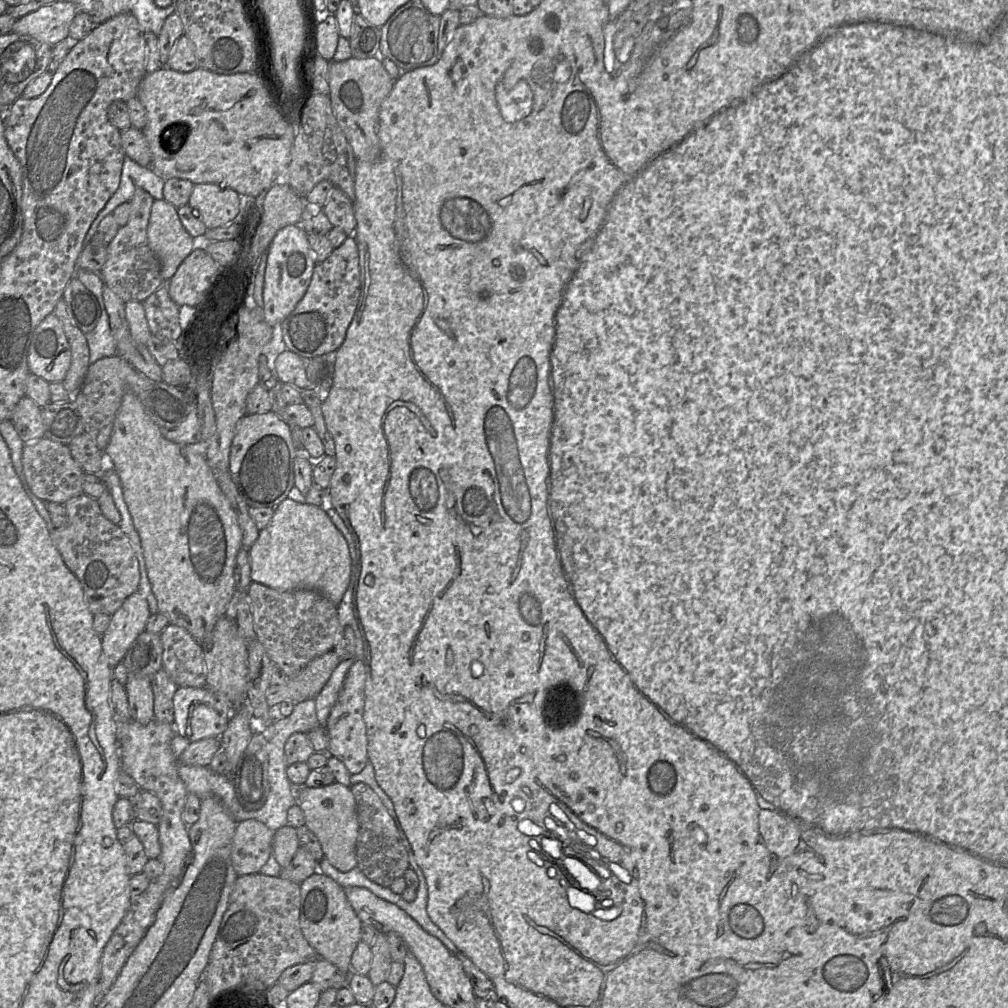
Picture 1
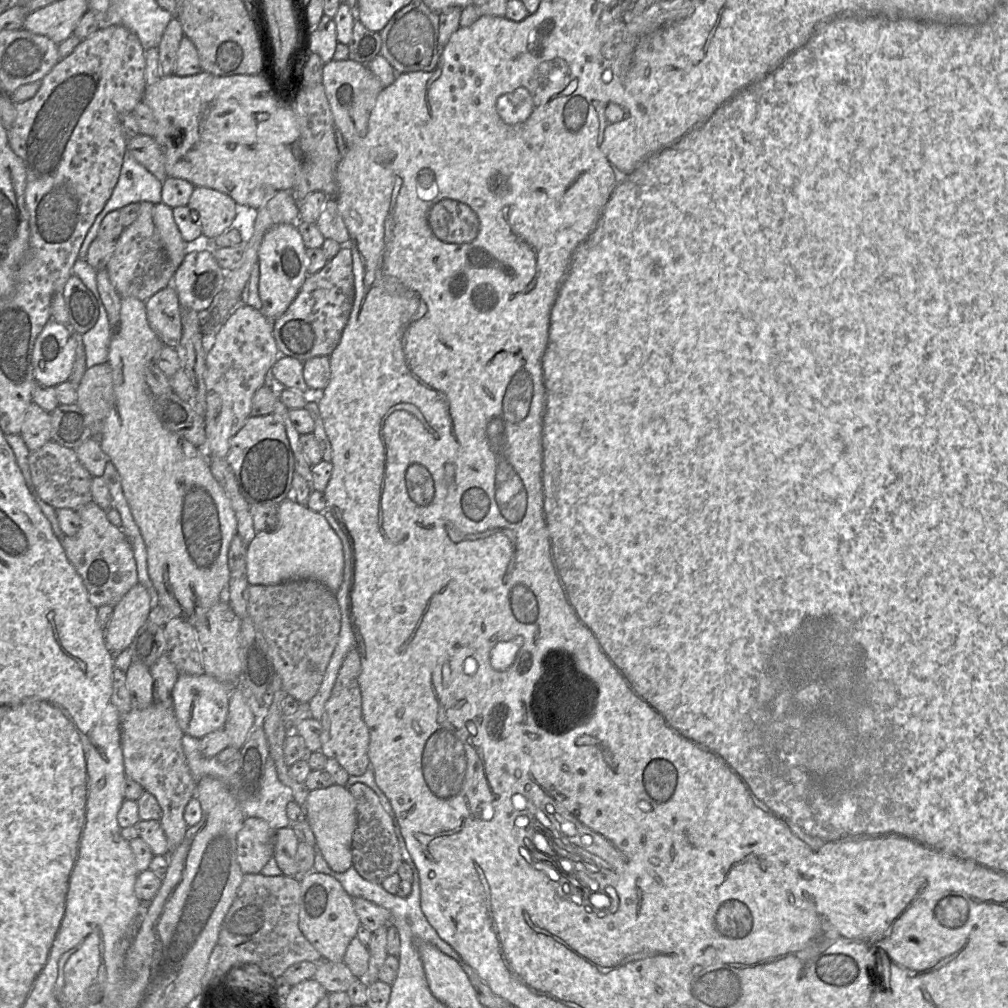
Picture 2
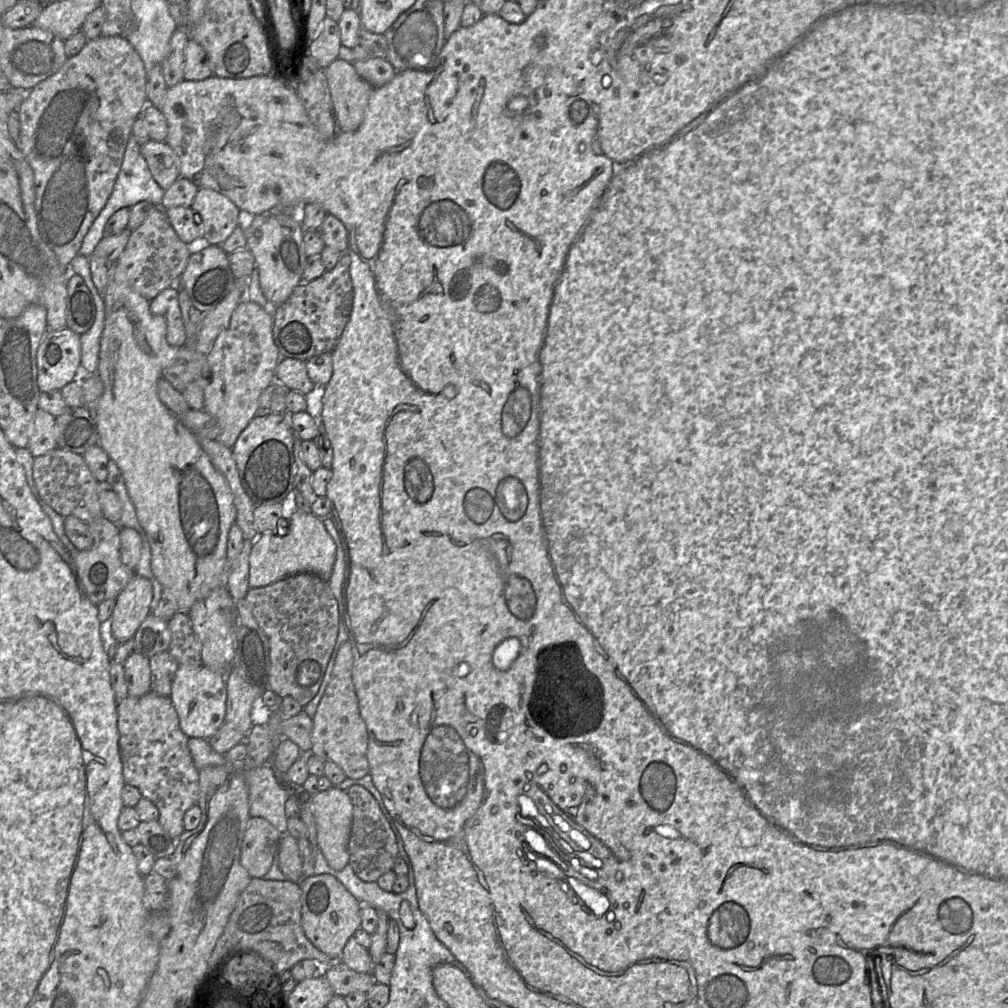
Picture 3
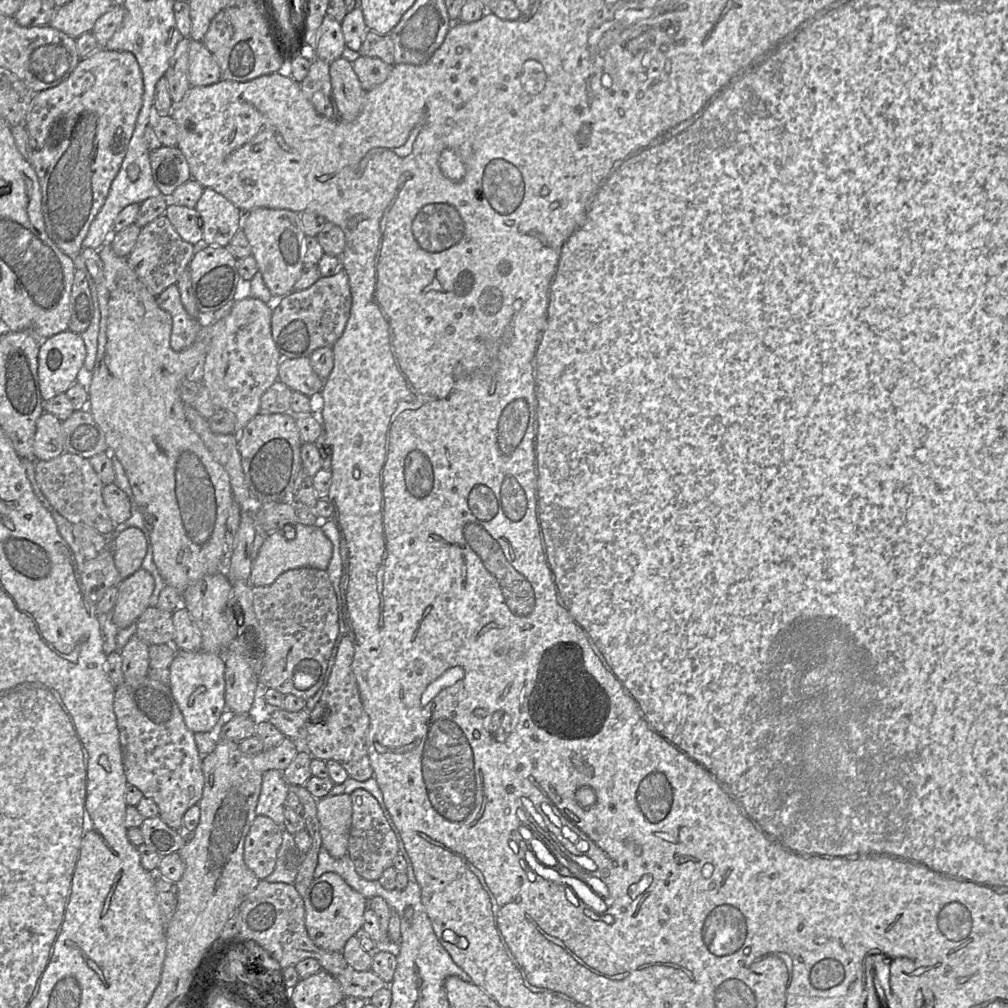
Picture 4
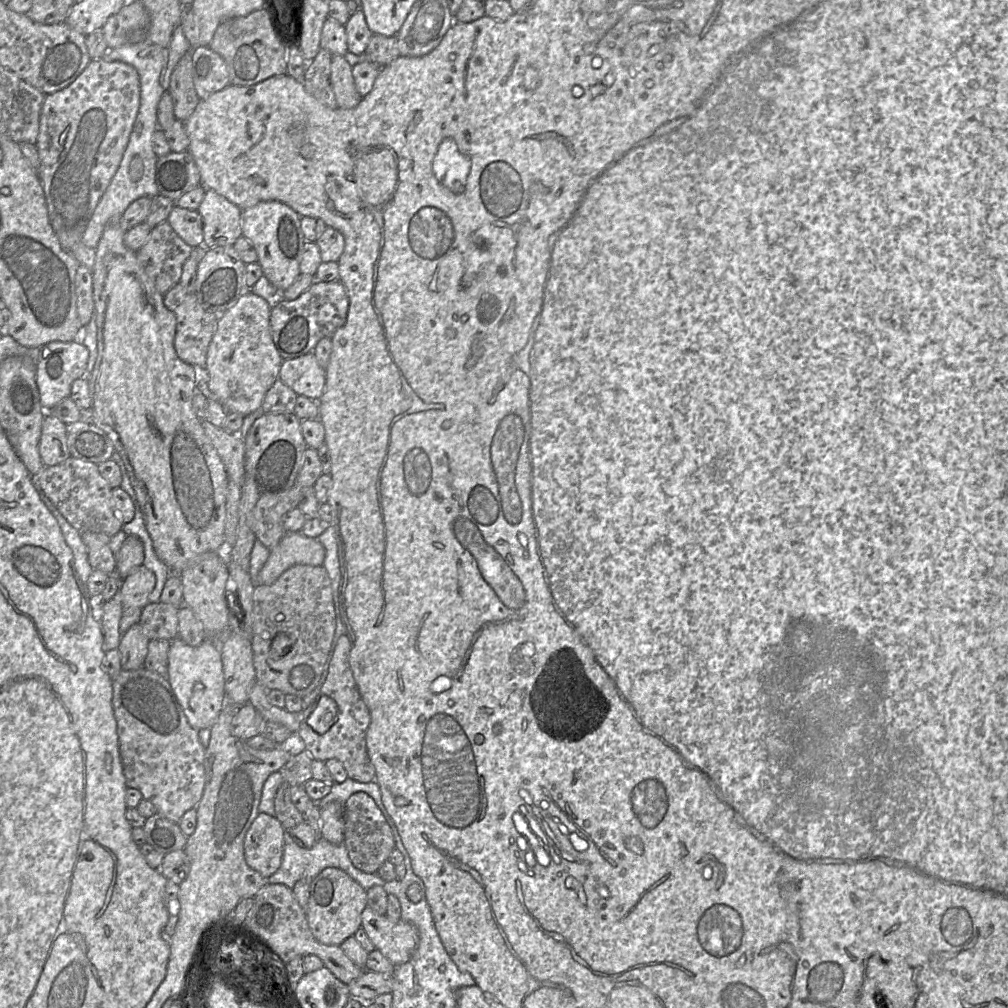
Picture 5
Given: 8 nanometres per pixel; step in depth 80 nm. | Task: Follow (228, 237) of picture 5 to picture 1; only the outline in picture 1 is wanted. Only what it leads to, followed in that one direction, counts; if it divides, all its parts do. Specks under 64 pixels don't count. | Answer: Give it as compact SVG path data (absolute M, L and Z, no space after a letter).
M214 183L195 184L188 205L198 211L207 229L222 227L239 215L241 195Z

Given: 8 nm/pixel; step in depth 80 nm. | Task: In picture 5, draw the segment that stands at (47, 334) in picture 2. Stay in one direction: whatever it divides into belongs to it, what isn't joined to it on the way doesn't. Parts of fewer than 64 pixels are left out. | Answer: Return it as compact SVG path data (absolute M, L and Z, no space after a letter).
M80 340L53 341L37 349L35 379L40 403L45 411L52 409L62 399L70 397L74 381L85 376L88 358L89 351Z

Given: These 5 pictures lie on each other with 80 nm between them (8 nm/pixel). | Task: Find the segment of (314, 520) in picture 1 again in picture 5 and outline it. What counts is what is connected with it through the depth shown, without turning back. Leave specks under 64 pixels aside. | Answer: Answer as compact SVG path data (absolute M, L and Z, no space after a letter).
M301 532L286 533L278 545L269 551L268 559L261 568L257 584L271 585L288 568L298 565L323 566L325 549L317 538L304 536Z

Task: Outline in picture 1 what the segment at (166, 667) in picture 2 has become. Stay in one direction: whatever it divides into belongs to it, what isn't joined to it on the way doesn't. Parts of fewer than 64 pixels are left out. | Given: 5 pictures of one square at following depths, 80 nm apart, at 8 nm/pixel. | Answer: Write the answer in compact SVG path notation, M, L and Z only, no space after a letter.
M164 668L151 678L154 694L154 720L161 723L174 723L174 694L179 686L170 678Z

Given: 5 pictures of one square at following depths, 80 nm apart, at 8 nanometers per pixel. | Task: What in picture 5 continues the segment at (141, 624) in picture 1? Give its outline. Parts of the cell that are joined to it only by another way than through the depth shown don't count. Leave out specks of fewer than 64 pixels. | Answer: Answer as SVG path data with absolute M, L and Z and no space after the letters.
M140 565L121 580L123 609L141 608L149 603L149 595L156 583L155 574L146 566Z

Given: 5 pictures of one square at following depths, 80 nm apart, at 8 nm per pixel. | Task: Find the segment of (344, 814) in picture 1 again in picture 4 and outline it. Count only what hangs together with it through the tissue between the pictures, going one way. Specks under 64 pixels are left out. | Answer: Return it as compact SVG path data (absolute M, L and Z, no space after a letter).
M350 794L328 795L317 800L322 846L334 858L348 854L352 824Z

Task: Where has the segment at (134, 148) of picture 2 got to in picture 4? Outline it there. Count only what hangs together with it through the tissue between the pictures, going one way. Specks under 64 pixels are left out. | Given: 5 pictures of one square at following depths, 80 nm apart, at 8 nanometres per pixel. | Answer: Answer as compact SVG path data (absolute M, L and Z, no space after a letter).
M161 146L150 151L154 182L164 196L171 196L177 187L192 179L187 160L178 147Z

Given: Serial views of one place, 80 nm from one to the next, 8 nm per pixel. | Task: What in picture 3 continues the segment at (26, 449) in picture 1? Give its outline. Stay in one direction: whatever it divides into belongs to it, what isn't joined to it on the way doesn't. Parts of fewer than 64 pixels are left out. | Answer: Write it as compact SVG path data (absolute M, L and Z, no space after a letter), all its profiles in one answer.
M59 447L35 457L33 478L41 498L63 518L77 517L88 523L103 516L100 506L97 484L83 456Z

